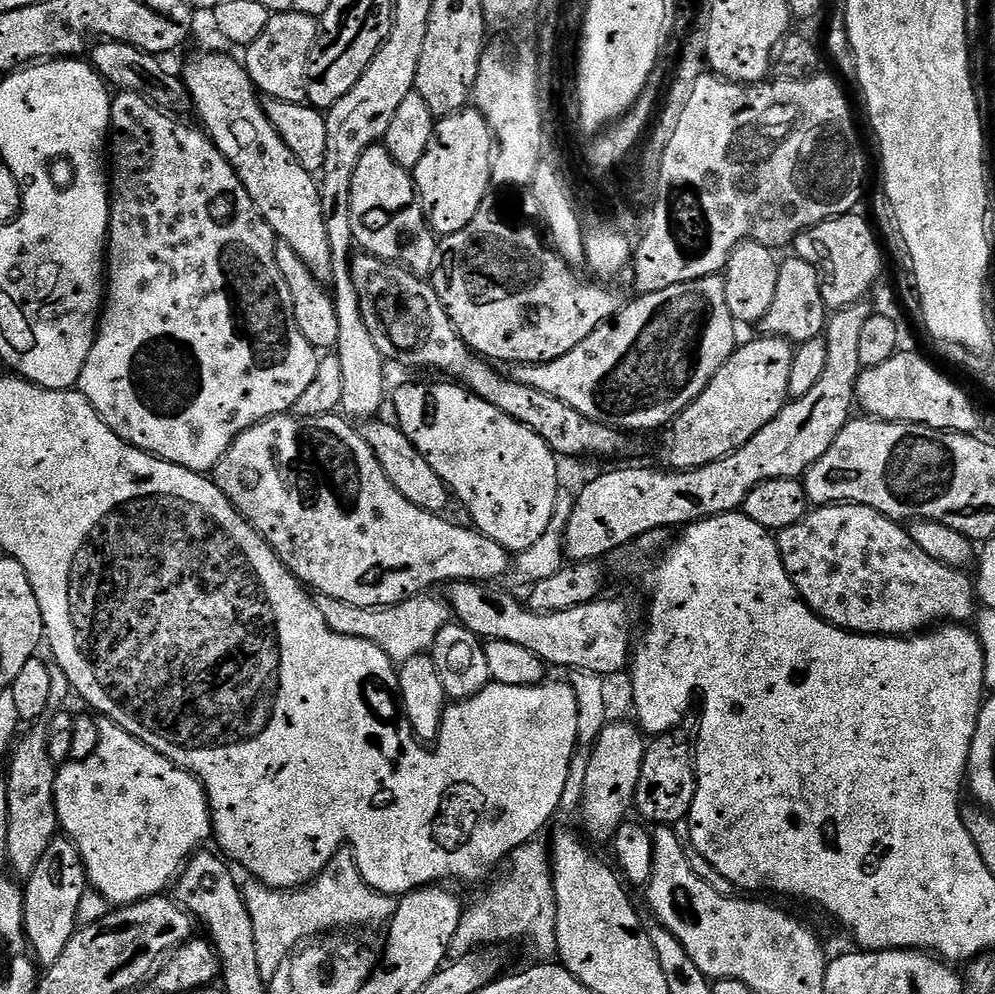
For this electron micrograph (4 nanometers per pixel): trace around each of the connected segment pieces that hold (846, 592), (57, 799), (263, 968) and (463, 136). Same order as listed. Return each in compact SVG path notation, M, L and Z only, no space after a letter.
M826 504L816 506L809 511L794 526L786 526L777 536L776 545L782 554L782 562L786 566L786 574L794 582L794 586L800 591L802 599L808 603L816 615L823 618L827 624L833 624L835 628L843 628L845 632L856 632L860 636L899 636L907 638L923 633L941 622L968 622L968 619L975 614L978 609L978 597L976 595L976 586L971 575L967 576L964 568L952 568L949 564L944 564L938 558L930 558L918 542L914 542L908 537L907 531L903 527L896 525L897 521L891 516L884 516L878 510L870 506L861 504Z
M104 718L98 723L98 746L94 746L94 754L85 760L69 759L68 765L61 767L56 774L56 789L54 790L54 802L56 803L56 823L59 831L80 851L80 862L88 883L99 895L103 896L112 906L127 906L137 904L139 900L148 900L151 896L167 893L172 883L177 883L178 877L183 873L190 857L205 847L207 840L213 839L212 808L208 805L208 794L204 791L204 785L192 776L184 768L179 768L174 762L170 762L158 750L146 746L138 738L134 738L124 728L120 728L113 720Z
M345 846L334 854L324 871L295 890L269 888L267 884L251 882L244 884L244 904L254 926L254 942L258 954L258 970L266 978L276 977L281 966L294 950L305 942L331 933L333 930L348 930L359 924L384 924L391 921L396 912L397 897L374 890L360 872L360 862L355 848Z
M469 106L437 119L434 138L414 169L414 179L428 222L441 237L465 228L474 214L485 207L488 187L492 180L494 184L494 133L479 107Z

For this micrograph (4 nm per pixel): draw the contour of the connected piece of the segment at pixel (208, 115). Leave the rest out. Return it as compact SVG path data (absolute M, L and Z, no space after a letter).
M196 52L185 62L182 79L208 139L228 159L262 218L283 243L300 255L312 273L321 278L331 277L332 251L330 238L326 238L321 185L294 158L290 146L286 146L264 113L258 89L243 63L224 52Z

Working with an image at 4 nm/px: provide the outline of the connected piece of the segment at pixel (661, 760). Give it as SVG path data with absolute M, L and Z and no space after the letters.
M660 738L655 741L656 744L647 749L644 753L644 761L642 762L642 774L638 778L638 790L634 801L635 811L640 811L640 816L644 820L649 820L652 826L676 826L687 821L688 812L692 808L694 802L694 794L696 793L696 766L694 763L693 753L684 744L679 744L676 740L668 740L672 738Z

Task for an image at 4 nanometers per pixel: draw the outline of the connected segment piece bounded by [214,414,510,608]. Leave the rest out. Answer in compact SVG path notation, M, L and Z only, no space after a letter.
M295 414L271 416L262 422L258 422L250 430L243 432L240 437L238 437L230 447L228 447L226 454L221 458L220 461L218 461L214 469L214 479L218 487L222 490L222 494L226 494L228 501L230 501L230 503L233 504L233 506L235 506L235 508L240 511L240 513L242 513L245 520L247 520L248 523L256 529L257 534L261 536L267 542L267 544L274 549L274 551L276 551L276 554L280 557L281 562L283 562L283 564L287 566L293 574L295 574L297 580L299 580L301 584L307 586L313 593L320 592L319 595L321 597L329 596L338 602L346 602L350 606L358 606L359 608L385 608L386 606L401 604L410 598L414 598L415 596L427 593L429 589L431 589L428 588L431 586L431 584L444 584L447 582L447 580L452 580L451 582L492 582L488 580L494 579L495 576L502 575L503 572L507 570L507 568L509 571L510 554L505 548L498 546L498 542L494 542L490 539L489 536L484 536L480 532L473 530L471 527L468 527L469 529L459 528L458 525L451 524L450 521L444 520L448 518L441 518L439 515L427 512L426 510L422 510L418 506L414 506L414 502L406 502L406 498L402 498L402 494L398 494L398 490L394 490L394 482L390 482L390 478L386 478L386 474L382 470L382 466L378 462L378 458L374 454L372 447L368 445L366 441L364 441L363 435L361 435L359 431L356 433L355 430L351 428L351 426L353 427L353 425L349 423L349 421L345 419L343 415L340 414L333 414L330 416L297 416Z

